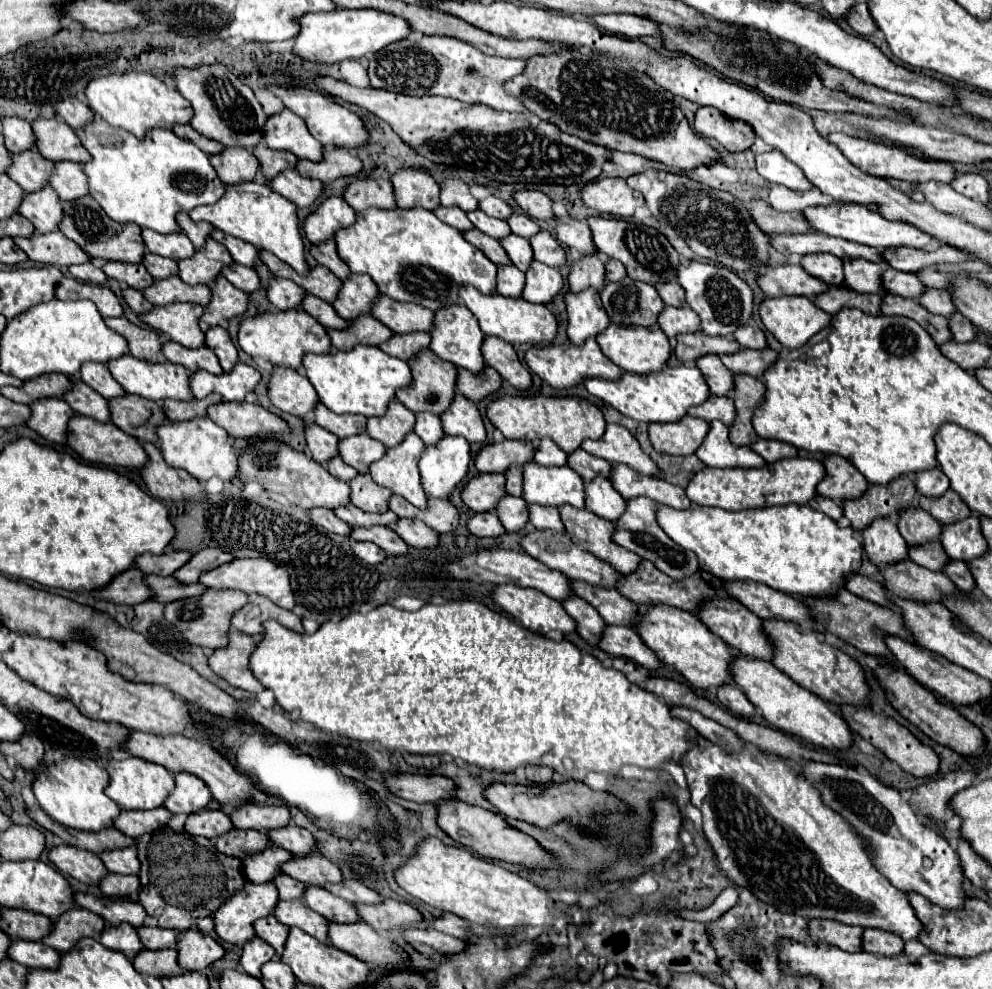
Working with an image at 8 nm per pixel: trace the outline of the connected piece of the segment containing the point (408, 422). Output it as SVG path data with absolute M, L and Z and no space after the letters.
M394 399L390 401L388 411L382 417L368 417L366 433L384 443L384 447L392 447L398 445L408 431L412 431L412 421L414 413Z

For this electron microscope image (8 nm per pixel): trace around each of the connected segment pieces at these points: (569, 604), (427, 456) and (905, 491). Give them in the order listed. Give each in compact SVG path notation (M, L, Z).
M576 595L564 599L562 607L576 621L576 633L590 645L596 645L604 629L604 619L596 613L596 609Z
M444 435L436 445L426 447L418 465L426 495L448 499L454 487L464 481L468 473L468 463L470 445L464 437Z
M912 475L896 477L886 485L870 485L864 497L846 499L842 503L844 515L856 531L866 529L876 517L890 517L914 503L916 485Z

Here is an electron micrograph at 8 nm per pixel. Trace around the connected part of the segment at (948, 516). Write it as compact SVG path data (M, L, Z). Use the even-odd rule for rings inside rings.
M948 489L948 491L946 491L944 495L940 495L940 497L924 497L924 495L922 495L922 497L918 499L918 505L920 505L924 511L928 511L932 517L936 517L942 525L972 515L972 511L968 509L968 505L966 505L952 489Z

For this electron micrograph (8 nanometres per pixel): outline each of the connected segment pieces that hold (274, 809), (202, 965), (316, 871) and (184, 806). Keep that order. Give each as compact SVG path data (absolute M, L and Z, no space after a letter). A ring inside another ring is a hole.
M248 803L242 807L234 807L228 811L232 823L236 829L256 829L256 831L268 831L286 827L292 823L292 817L288 813L286 805L256 805Z
M186 929L178 933L176 951L178 963L184 971L204 971L210 963L224 957L222 945L198 929Z
M312 853L308 857L294 857L292 861L282 863L280 871L306 885L324 885L324 881L332 883L342 881L340 869L320 853Z
M180 771L174 775L176 787L174 791L166 797L164 807L170 813L196 813L200 809L204 809L210 801L210 789L206 787L206 783L186 771Z

